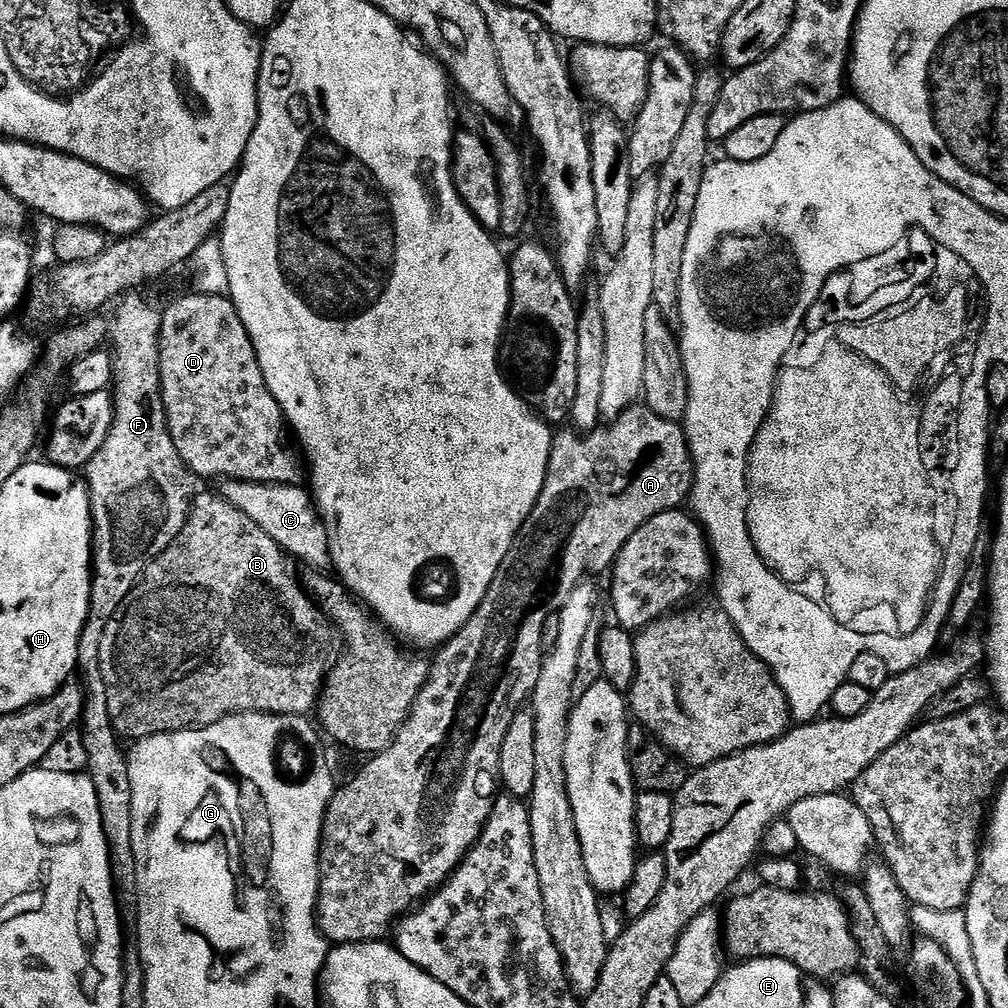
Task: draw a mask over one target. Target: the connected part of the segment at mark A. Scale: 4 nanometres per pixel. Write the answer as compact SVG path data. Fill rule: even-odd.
M637 402L632 405L631 408L627 408L621 416L617 416L615 420L605 423L603 426L597 426L592 429L591 432L585 432L581 434L579 431L571 430L572 432L559 432L557 431L552 438L552 449L550 450L550 458L548 459L548 469L546 470L546 482L542 486L542 494L538 494L538 502L534 502L534 510L530 510L530 514L526 518L526 522L518 530L518 534L514 538L514 542L510 546L510 550L506 554L506 558L502 562L502 566L498 566L498 574L494 574L494 582L490 582L490 590L486 590L486 598L482 598L482 606L478 606L478 610L474 610L474 614L470 618L470 622L466 622L466 626L462 626L462 630L456 633L447 644L443 645L435 653L436 661L433 659L430 664L430 671L428 674L428 681L422 686L422 690L418 694L418 698L414 702L414 706L408 712L406 722L396 732L395 738L392 739L392 744L388 748L383 748L382 751L375 753L371 757L372 760L348 785L337 787L334 795L332 795L332 801L328 804L328 810L324 814L324 832L320 836L320 893L316 899L316 925L319 926L320 932L323 934L324 939L331 942L333 945L337 944L365 944L368 940L380 940L381 938L393 931L394 925L401 918L408 915L413 911L425 898L432 895L457 868L460 867L460 863L464 861L464 857L468 855L468 851L474 847L478 842L478 838L482 834L482 830L486 826L486 822L490 818L492 813L493 803L498 795L498 777L500 771L498 770L498 758L502 754L502 741L506 738L506 730L510 730L510 722L514 722L514 718L520 711L529 703L534 686L538 682L538 674L540 673L540 665L544 663L544 657L546 650L542 646L542 630L546 626L546 618L557 615L560 611L560 607L566 602L566 598L570 598L570 590L574 590L574 586L580 584L580 581L585 579L586 573L584 572L589 568L590 571L607 573L611 569L612 565L616 563L618 554L626 546L626 542L630 538L634 538L634 534L638 530L642 530L642 526L646 526L646 522L650 522L650 518L654 518L658 514L663 512L675 512L681 507L680 504L689 499L692 494L692 473L694 471L692 467L692 451L688 448L688 440L684 436L683 427L675 420L667 420L666 418L659 417L658 414L651 412L643 403Z

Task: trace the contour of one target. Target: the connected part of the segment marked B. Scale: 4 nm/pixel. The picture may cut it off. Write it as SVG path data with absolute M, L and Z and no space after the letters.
M197 495L192 511L188 514L186 526L182 526L178 538L174 538L174 542L170 542L170 546L166 546L166 550L158 554L158 558L149 562L140 581L130 590L130 594L124 599L124 605L118 610L118 614L114 614L114 618L110 618L102 634L100 665L104 668L104 681L113 697L120 696L120 708L118 704L114 712L116 735L125 741L135 742L163 732L217 724L222 717L231 716L233 712L266 712L270 716L299 718L306 715L311 708L313 711L324 686L324 677L334 663L332 651L336 648L336 640L338 648L338 633L332 627L331 620L320 609L320 605L304 591L298 576L292 573L291 566L293 567L289 557L276 545L274 538L270 538L270 534L266 534L262 526L250 522L250 518L242 514L242 510L226 503L223 495Z

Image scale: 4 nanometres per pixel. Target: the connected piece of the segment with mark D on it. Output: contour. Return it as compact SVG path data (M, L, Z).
M191 295L163 309L160 327L162 398L168 433L174 438L174 446L178 446L182 462L192 471L193 477L200 479L201 476L204 480L303 485L305 465L295 447L292 449L288 444L280 444L286 433L284 411L266 386L262 366L238 310L227 296Z

